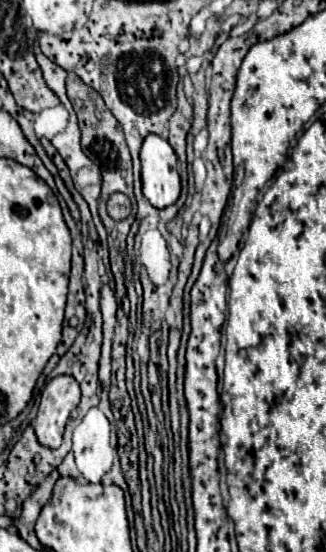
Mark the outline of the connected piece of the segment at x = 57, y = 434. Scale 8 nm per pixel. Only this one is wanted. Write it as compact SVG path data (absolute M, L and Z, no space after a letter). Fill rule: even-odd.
M56 376L46 384L34 420L34 430L42 446L58 448L62 444L64 426L78 402L80 386L72 376Z

